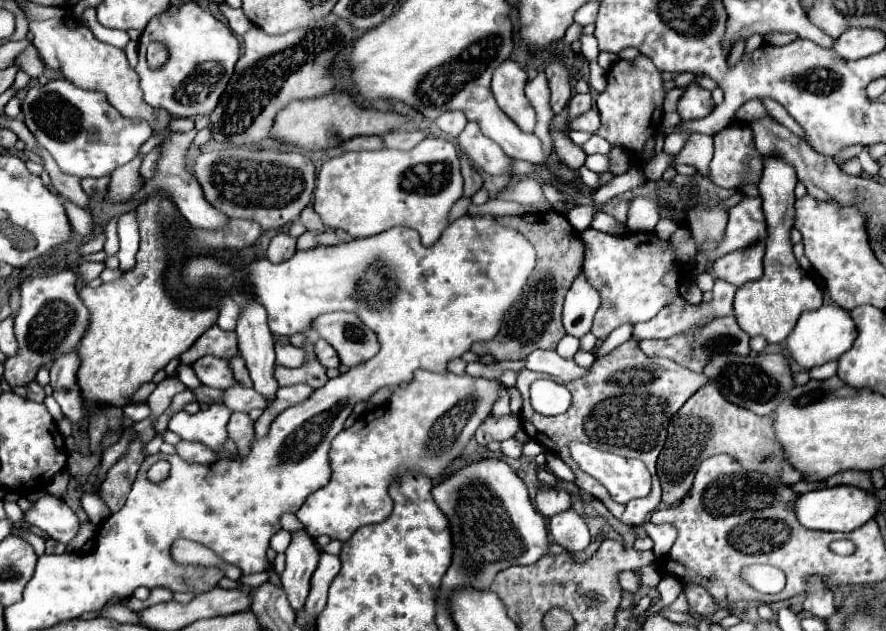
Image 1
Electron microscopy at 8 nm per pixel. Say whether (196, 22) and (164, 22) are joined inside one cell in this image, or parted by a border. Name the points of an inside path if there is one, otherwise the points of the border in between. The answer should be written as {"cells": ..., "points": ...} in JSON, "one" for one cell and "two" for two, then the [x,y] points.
{"cells":"one","points":[[184,33]]}

